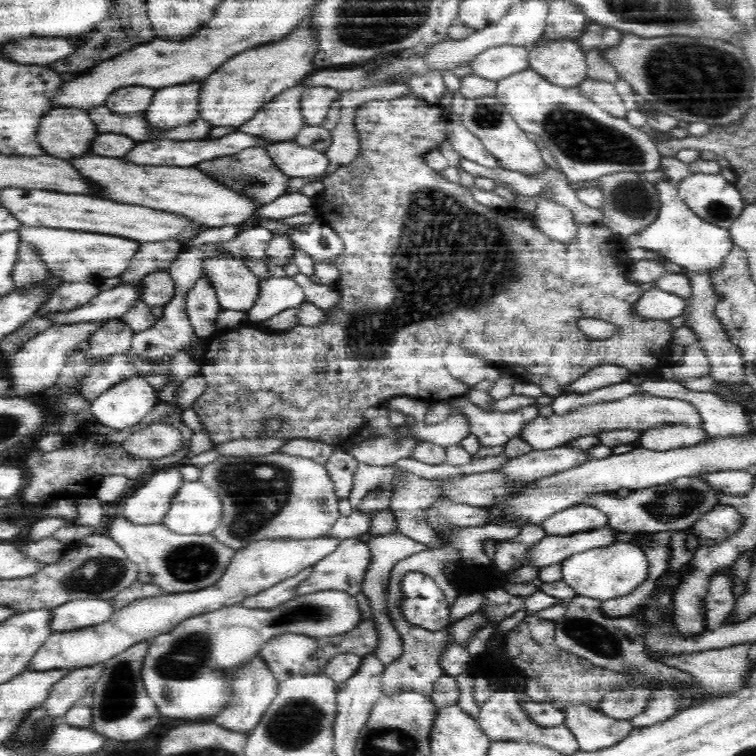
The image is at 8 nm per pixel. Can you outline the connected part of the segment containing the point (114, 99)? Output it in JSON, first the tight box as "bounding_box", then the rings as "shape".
{"bounding_box":[105,86,155,114],"shape":[[[127,86],[112,92],[105,105],[116,114],[142,114],[151,105],[154,96],[155,89],[147,86]]]}

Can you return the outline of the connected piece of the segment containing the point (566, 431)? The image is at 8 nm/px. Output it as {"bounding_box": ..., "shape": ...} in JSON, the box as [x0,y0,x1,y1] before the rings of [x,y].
{"bounding_box":[520,394,702,450],"shape":[[[632,394],[620,400],[603,402],[603,404],[591,405],[580,408],[578,411],[563,416],[541,417],[531,420],[521,430],[520,437],[534,450],[548,450],[561,446],[568,441],[580,438],[580,436],[596,435],[609,430],[630,428],[632,430],[646,430],[658,424],[683,424],[698,428],[702,425],[699,411],[685,400],[679,398],[666,398],[665,396],[652,396],[651,394]]]}

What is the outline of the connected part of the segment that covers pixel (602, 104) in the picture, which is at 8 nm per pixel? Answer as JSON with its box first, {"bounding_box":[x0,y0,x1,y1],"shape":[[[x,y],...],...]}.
{"bounding_box":[578,77,629,117],"shape":[[[586,77],[578,87],[586,98],[595,102],[602,110],[617,117],[624,117],[629,111],[616,93],[614,85],[608,81]]]}

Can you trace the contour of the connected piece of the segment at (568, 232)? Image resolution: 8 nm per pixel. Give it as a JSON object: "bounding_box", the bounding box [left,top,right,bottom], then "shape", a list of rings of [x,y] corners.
{"bounding_box":[533,198,577,242],"shape":[[[549,198],[536,199],[538,205],[533,212],[533,224],[547,237],[560,242],[568,242],[577,235],[575,216],[568,207],[557,204]]]}

